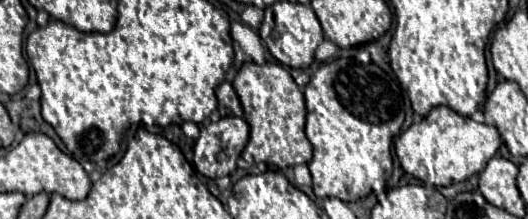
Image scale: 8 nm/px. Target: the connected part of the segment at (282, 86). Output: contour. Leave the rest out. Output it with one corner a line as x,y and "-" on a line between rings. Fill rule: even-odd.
243,63
233,79
233,87
243,105
245,121
249,123
249,141
245,151
253,156
255,162
285,169
311,161
313,147
305,137
305,97
285,67
277,63

